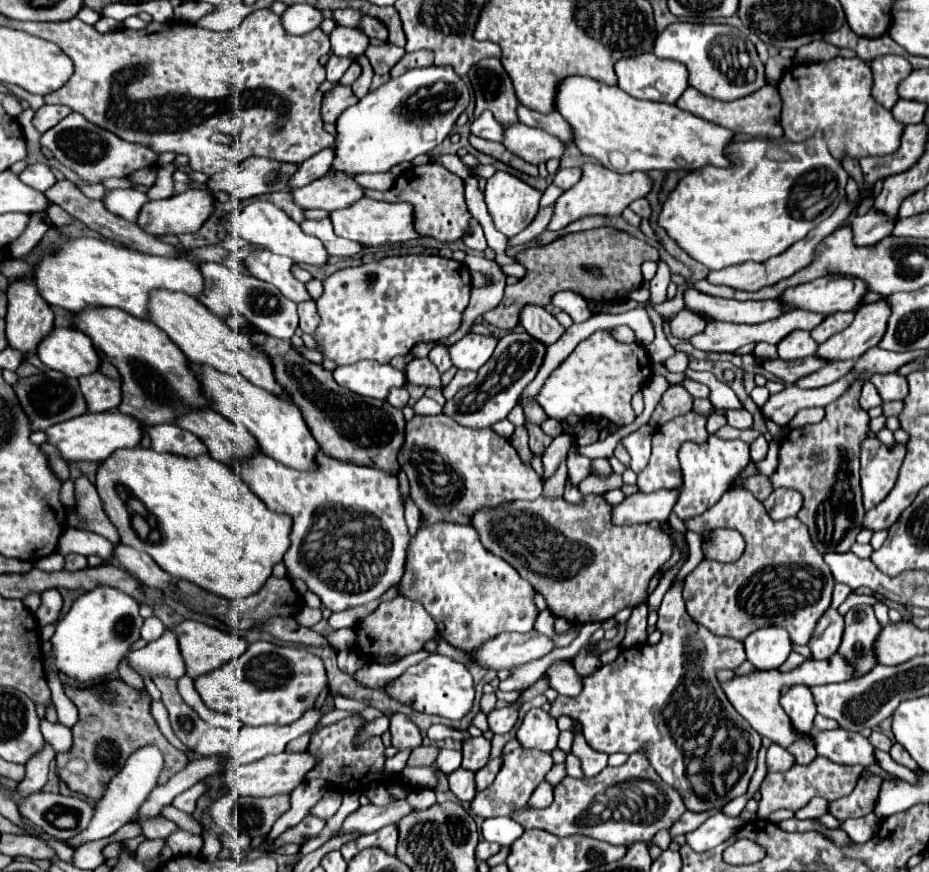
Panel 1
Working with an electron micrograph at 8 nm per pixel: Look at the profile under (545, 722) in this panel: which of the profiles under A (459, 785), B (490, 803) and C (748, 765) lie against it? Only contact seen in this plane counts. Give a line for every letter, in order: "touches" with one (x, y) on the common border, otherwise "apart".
A: apart
B: touches (536, 749)
C: touches (556, 720)

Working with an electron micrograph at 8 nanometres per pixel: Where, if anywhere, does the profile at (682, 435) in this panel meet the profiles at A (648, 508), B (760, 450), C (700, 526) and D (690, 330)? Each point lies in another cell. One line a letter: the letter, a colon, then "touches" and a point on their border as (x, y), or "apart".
A: touches (658, 489)
B: apart
C: apart
D: apart

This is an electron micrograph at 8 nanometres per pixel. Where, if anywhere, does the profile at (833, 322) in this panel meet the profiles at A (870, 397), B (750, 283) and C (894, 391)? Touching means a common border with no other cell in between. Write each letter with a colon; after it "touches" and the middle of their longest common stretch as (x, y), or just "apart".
A: apart
B: apart
C: apart

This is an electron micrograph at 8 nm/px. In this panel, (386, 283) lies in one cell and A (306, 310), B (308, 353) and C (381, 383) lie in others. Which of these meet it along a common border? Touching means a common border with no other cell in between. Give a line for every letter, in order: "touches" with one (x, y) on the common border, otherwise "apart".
A: touches (319, 318)
B: touches (321, 353)
C: touches (363, 359)

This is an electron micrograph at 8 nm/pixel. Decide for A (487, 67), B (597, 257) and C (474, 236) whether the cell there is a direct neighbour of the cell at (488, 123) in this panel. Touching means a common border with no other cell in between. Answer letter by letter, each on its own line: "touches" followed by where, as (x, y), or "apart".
A: touches (492, 115)
B: apart
C: apart

